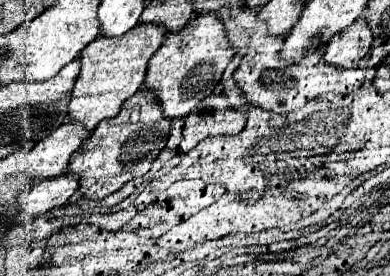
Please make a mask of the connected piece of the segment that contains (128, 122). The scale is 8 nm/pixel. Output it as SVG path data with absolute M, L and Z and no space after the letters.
M139 90L121 106L121 112L113 120L99 124L85 140L85 144L81 144L79 150L71 154L69 170L65 174L77 176L79 192L85 198L93 198L95 202L99 202L123 188L129 180L143 176L151 168L155 156L165 148L169 128L171 124L169 120L165 120L165 116L161 116L161 108L157 108L153 92Z

